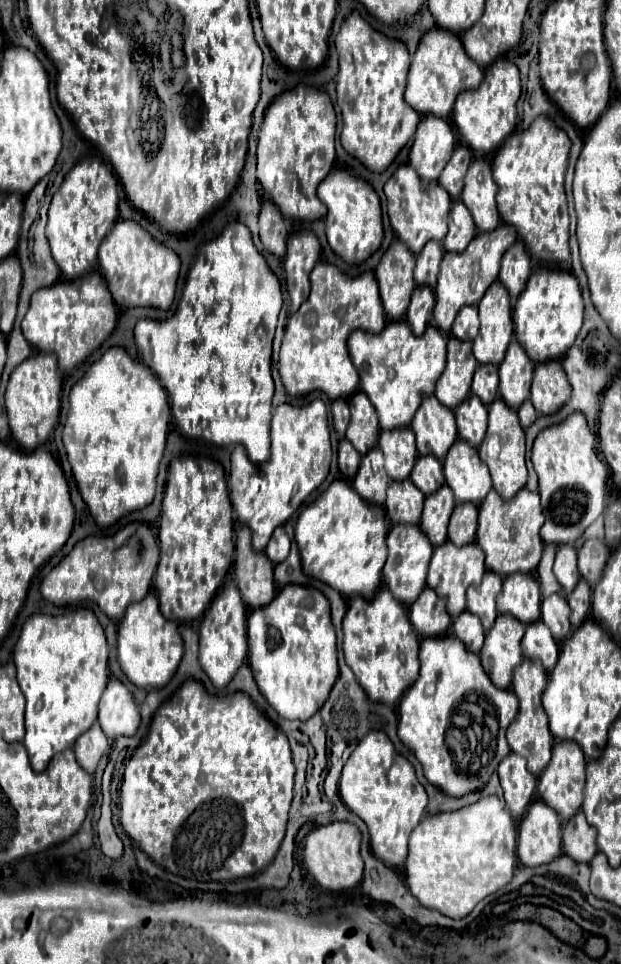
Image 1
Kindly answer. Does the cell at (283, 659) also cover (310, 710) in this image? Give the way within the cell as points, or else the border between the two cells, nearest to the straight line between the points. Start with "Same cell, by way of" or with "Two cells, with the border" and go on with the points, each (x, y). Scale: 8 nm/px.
Same cell, by way of (309, 709)

